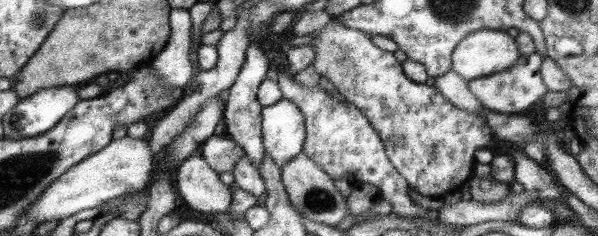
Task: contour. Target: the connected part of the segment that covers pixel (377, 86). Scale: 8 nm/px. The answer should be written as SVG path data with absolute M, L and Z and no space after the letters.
M332 17L325 28L316 30L313 35L317 35L316 39L305 45L315 50L312 61L315 72L330 80L337 92L366 116L383 140L390 164L397 168L399 176L413 192L423 197L441 199L441 194L457 190L457 186L471 176L469 170L473 170L475 150L485 149L491 142L491 132L481 117L451 104L434 86L412 81L402 71L402 64L397 62L392 52L377 48L369 34L343 26L338 17Z

